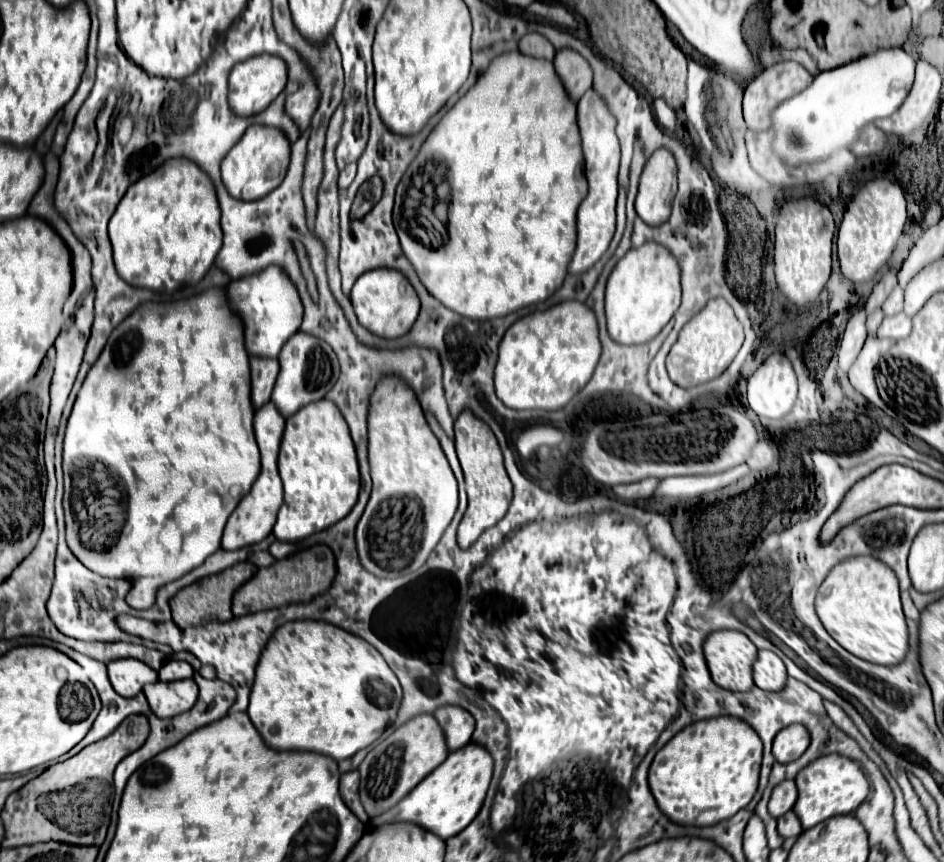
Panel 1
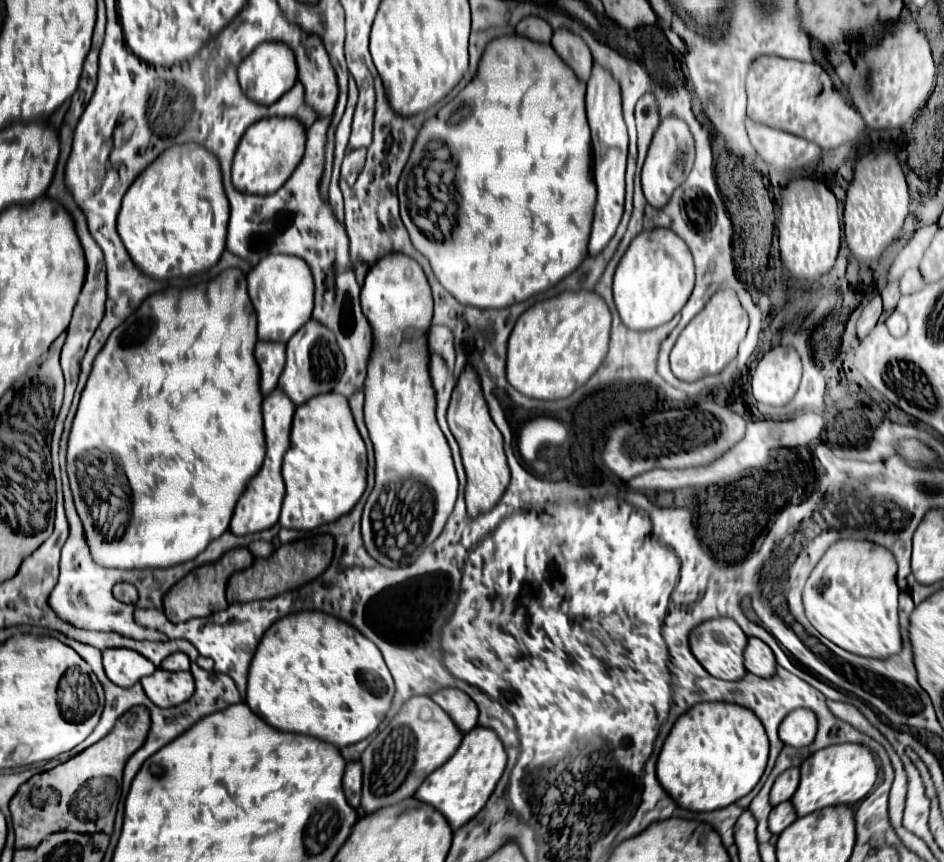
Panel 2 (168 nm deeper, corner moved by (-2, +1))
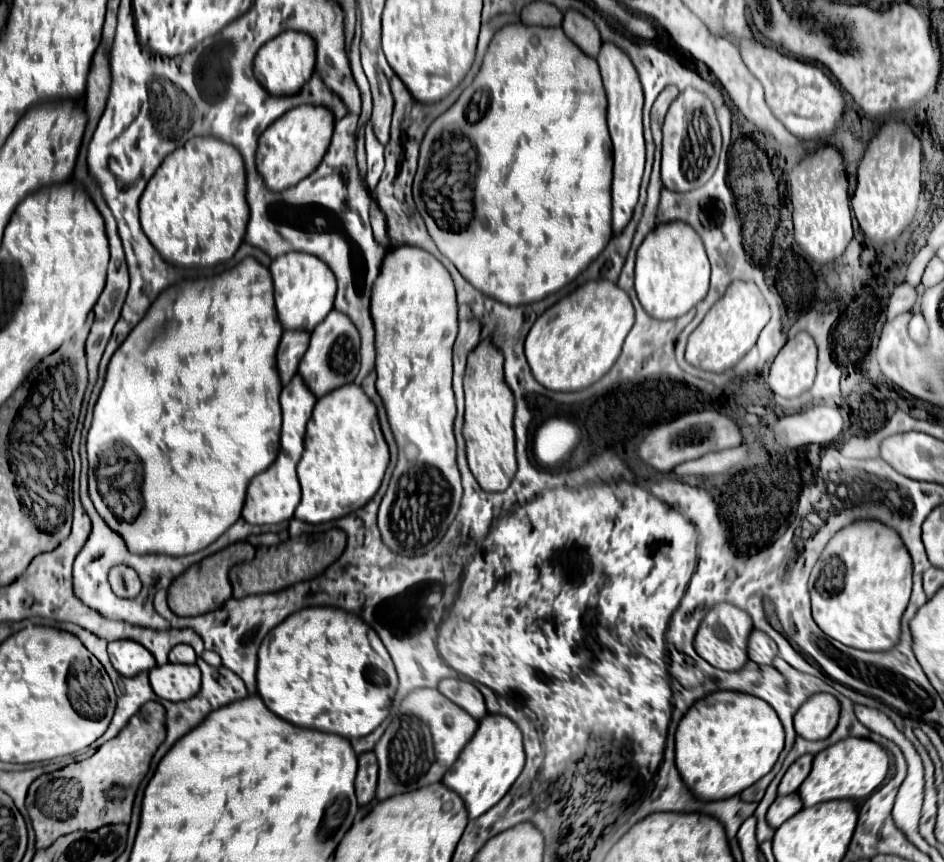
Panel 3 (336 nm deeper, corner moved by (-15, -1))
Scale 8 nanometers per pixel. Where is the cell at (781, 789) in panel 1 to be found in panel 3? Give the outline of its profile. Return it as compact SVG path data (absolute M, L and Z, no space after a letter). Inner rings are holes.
M806 753L802 757L798 757L790 767L788 771L784 773L780 785L778 785L778 795L790 795L794 791L798 791L798 787L802 785L802 781L808 777L810 769L812 769L812 755Z

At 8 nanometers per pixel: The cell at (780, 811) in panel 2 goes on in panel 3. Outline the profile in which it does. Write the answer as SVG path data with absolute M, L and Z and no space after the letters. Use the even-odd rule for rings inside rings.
M798 793L792 795L784 795L784 797L776 797L774 803L770 805L768 813L766 813L766 821L776 829L780 827L786 819L790 819L792 815L796 815L802 809L802 801L798 797Z

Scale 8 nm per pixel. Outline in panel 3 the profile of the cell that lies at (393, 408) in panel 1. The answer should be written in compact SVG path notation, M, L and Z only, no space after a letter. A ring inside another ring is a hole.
M400 245L388 251L382 259L380 275L371 290L370 312L375 328L376 390L384 399L388 421L400 451L398 465L380 503L378 527L382 541L394 553L416 557L428 553L440 543L458 513L462 497L462 483L456 467L456 441L452 431L456 417L452 391L452 345L458 333L454 281L448 269L434 255L412 245Z

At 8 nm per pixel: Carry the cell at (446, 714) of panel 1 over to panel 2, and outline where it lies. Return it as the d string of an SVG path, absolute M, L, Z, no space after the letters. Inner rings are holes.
M441 689L431 699L453 719L461 733L469 733L477 727L477 705L459 689Z

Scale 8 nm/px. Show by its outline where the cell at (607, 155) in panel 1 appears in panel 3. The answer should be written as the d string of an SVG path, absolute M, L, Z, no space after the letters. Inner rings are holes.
M602 43L600 55L596 57L608 97L608 129L614 143L614 183L612 183L612 227L618 235L626 223L632 217L632 211L638 201L638 189L642 181L644 161L646 161L646 147L644 147L644 135L642 135L642 85L636 75L636 69L632 67L632 61L620 47L614 43Z

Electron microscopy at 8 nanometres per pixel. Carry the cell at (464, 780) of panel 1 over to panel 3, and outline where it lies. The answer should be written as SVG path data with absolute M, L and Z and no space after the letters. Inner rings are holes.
M488 713L480 721L474 737L462 749L460 757L456 759L456 763L450 767L450 771L444 775L442 781L464 799L468 817L476 819L490 807L494 807L508 793L508 789L512 787L522 769L524 769L522 731L508 717Z

